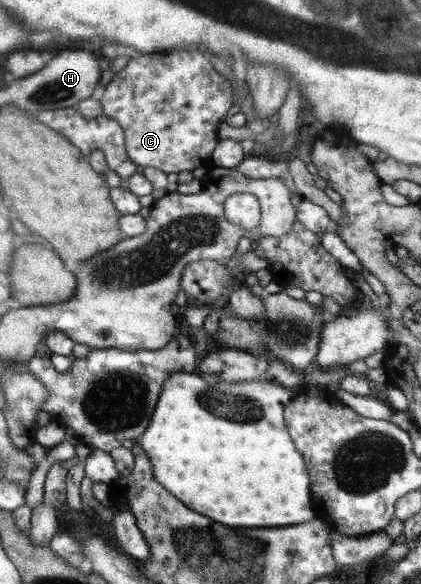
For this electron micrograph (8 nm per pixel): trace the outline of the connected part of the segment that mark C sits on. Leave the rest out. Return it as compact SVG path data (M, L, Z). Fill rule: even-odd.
M183 48L171 53L164 51L133 56L103 87L98 102L102 106L102 114L117 122L123 130L124 149L129 160L139 169L151 166L167 175L208 165L211 151L219 139L217 126L232 106L233 99L228 81L217 74L209 60L199 50Z

